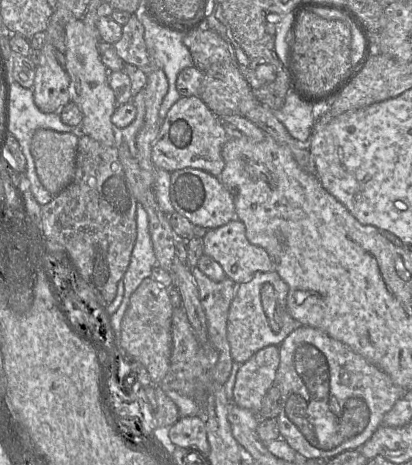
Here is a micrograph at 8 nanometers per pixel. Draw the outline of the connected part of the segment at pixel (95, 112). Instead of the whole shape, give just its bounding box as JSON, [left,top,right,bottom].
[64,19,118,146]

